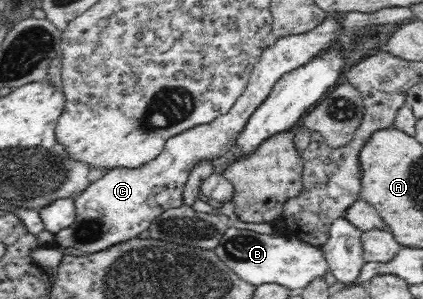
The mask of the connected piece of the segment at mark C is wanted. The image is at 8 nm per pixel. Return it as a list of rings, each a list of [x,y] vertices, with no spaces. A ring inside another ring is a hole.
[[[329,17],[306,34],[279,38],[260,56],[260,60],[252,69],[243,95],[239,96],[226,114],[217,116],[212,122],[199,124],[172,136],[167,140],[163,151],[140,168],[118,167],[106,171],[76,198],[77,213],[73,224],[53,233],[50,247],[58,249],[61,253],[69,248],[74,248],[85,255],[101,252],[115,244],[138,237],[144,230],[149,230],[157,216],[168,209],[184,205],[183,190],[192,168],[204,160],[221,159],[228,150],[232,150],[248,119],[268,98],[276,82],[287,72],[304,66],[308,60],[320,55],[320,52],[327,50],[332,42],[342,40],[340,23],[338,18]]]

